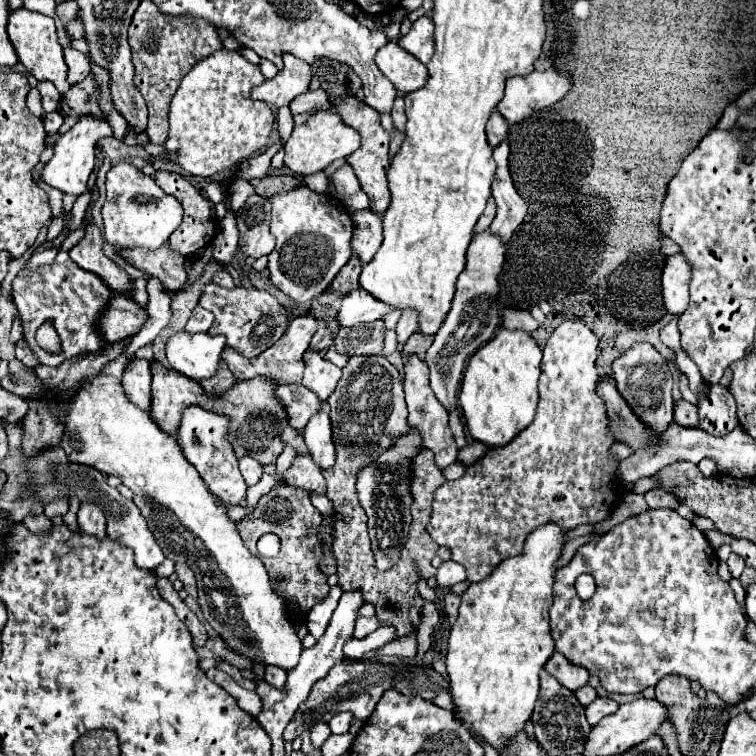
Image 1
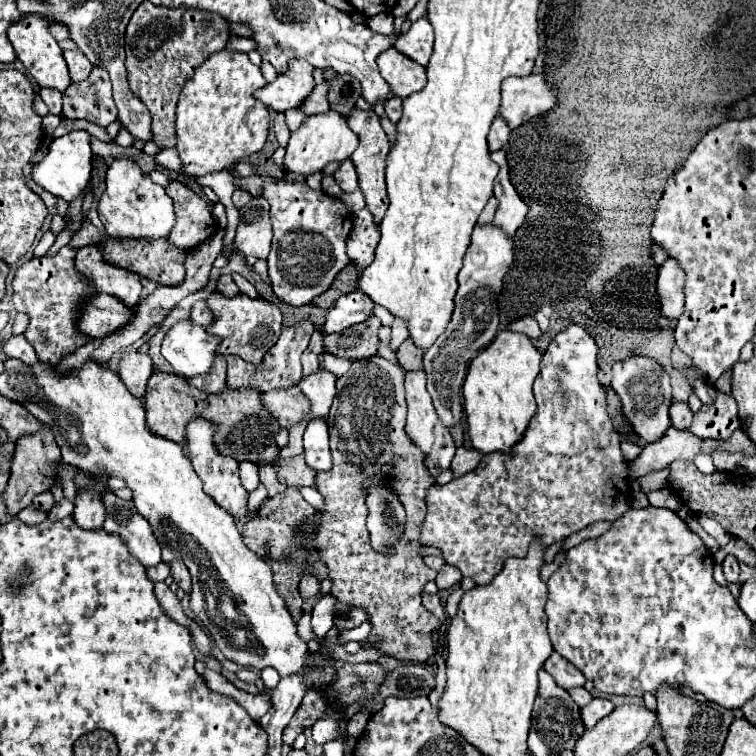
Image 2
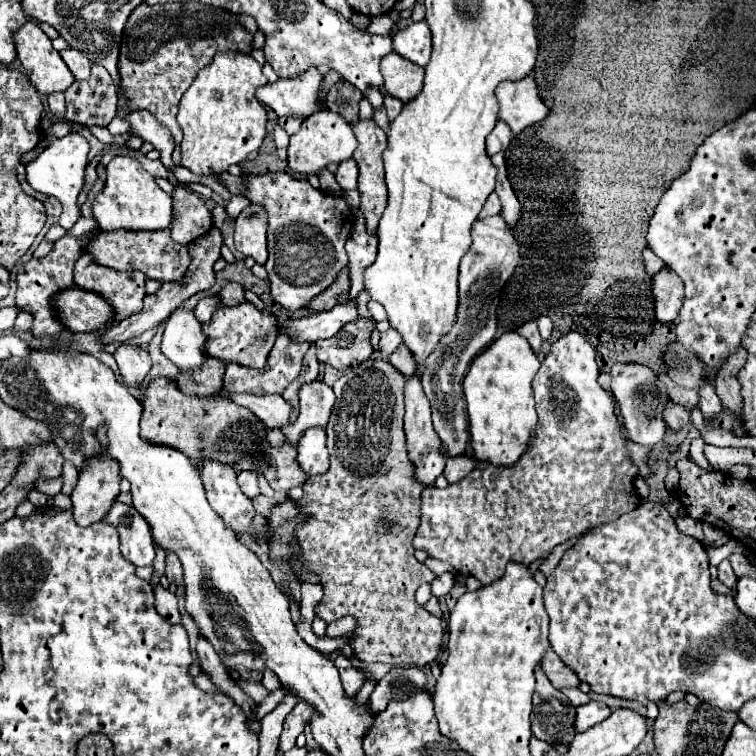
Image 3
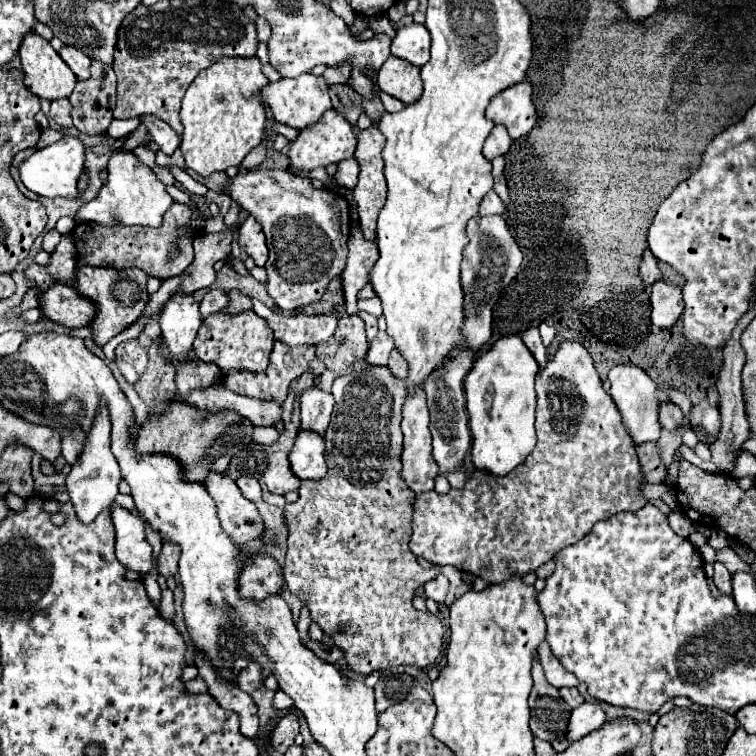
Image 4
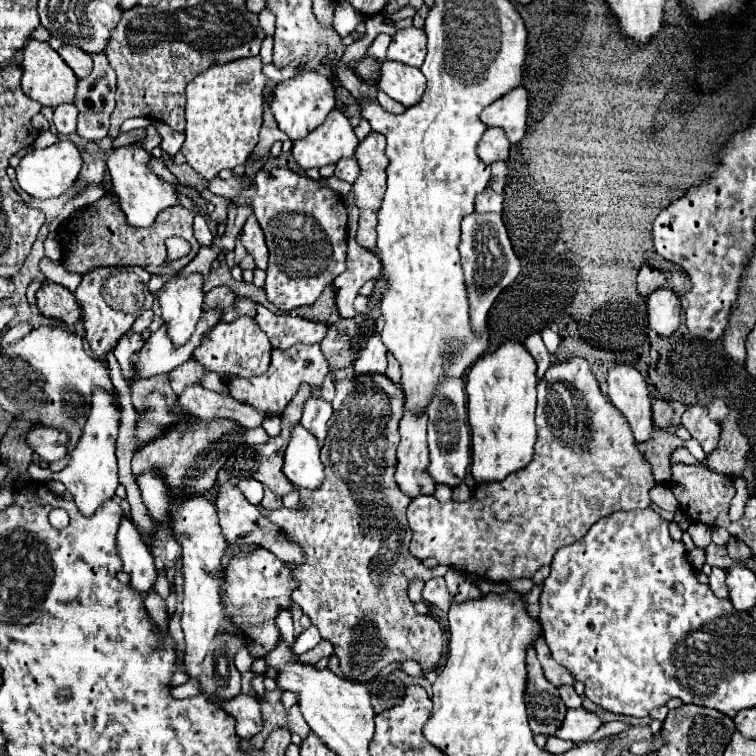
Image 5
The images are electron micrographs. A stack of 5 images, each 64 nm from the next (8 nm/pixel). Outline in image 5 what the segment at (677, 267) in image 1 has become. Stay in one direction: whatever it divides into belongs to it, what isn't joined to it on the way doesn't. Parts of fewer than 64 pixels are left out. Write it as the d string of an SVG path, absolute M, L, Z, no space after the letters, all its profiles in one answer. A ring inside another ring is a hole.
M670 288L652 292L646 300L648 304L648 326L658 332L658 336L672 336L680 326L682 306L678 296Z

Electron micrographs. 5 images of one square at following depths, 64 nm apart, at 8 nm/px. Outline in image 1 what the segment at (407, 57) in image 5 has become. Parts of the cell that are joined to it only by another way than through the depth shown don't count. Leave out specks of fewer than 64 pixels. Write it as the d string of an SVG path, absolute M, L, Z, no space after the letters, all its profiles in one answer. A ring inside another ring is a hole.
M422 16L418 18L410 32L406 36L398 38L398 44L410 52L414 58L418 58L422 64L428 64L428 60L432 58L434 52L434 28L432 28L432 20Z

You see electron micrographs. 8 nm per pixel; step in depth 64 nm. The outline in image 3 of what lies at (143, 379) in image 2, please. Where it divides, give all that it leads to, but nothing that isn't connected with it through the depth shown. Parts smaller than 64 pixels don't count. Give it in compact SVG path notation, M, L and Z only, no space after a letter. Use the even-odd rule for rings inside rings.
M122 344L114 352L114 358L118 362L118 368L120 368L124 382L132 388L140 388L144 376L150 370L150 354L146 350L142 350L140 346Z

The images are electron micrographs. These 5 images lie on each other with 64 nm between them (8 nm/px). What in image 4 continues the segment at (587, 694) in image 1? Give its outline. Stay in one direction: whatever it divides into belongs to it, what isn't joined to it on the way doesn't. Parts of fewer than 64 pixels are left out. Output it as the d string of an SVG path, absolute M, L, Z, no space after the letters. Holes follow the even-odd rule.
M560 688L560 696L562 696L562 700L564 700L570 708L576 708L576 706L580 706L580 704L584 702L584 698L580 696L580 692L578 692L576 688Z

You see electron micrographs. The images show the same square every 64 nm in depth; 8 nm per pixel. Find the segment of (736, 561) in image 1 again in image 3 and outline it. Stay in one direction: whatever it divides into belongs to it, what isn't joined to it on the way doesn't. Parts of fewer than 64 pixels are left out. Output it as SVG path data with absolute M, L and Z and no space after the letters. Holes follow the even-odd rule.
M722 560L720 564L718 564L718 580L724 584L724 586L728 586L728 588L734 588L736 586L736 574L734 574L734 570L732 570L732 566L730 566L730 562L728 560Z

